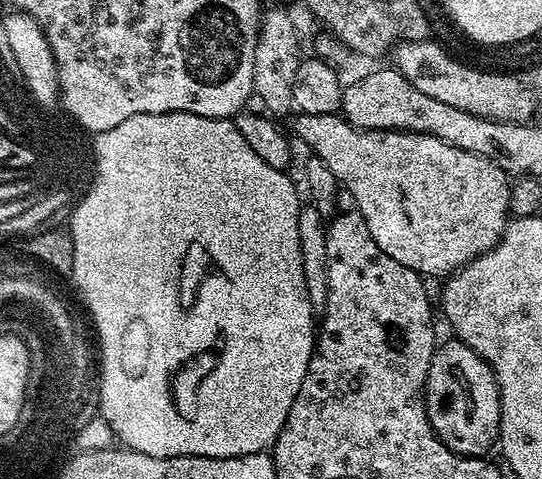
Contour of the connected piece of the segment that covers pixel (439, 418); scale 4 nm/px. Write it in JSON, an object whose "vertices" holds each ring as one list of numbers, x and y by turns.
{"vertices":[[460,340,436,347,425,381,425,411,437,438,456,454,485,456,501,432,501,393,493,369]]}

